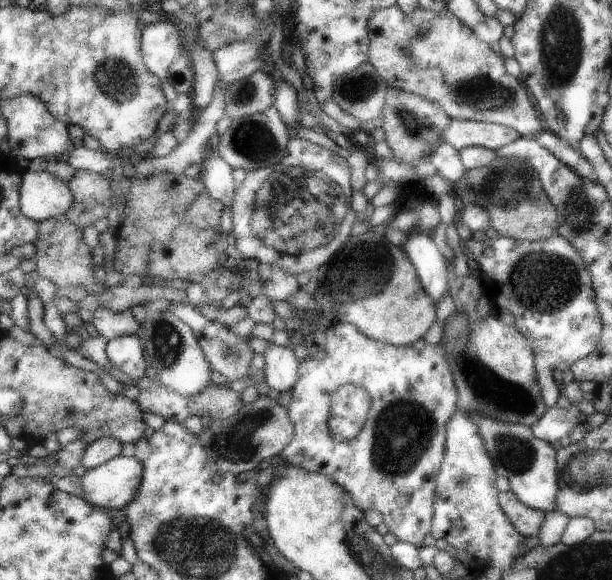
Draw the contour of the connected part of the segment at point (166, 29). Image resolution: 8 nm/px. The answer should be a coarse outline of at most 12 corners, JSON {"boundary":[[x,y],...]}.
{"boundary":[[172,21],[142,30],[146,66],[166,80],[180,54],[180,32]]}

